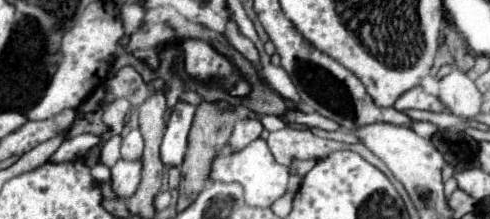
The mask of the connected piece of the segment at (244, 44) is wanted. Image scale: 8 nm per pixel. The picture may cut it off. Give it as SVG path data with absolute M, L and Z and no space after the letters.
M233 21L227 23L227 33L225 33L225 37L227 37L227 41L229 41L245 59L249 59L255 67L261 65L261 59L259 59L259 53L257 53L257 49L255 49L255 45L237 31L237 25L235 25Z

